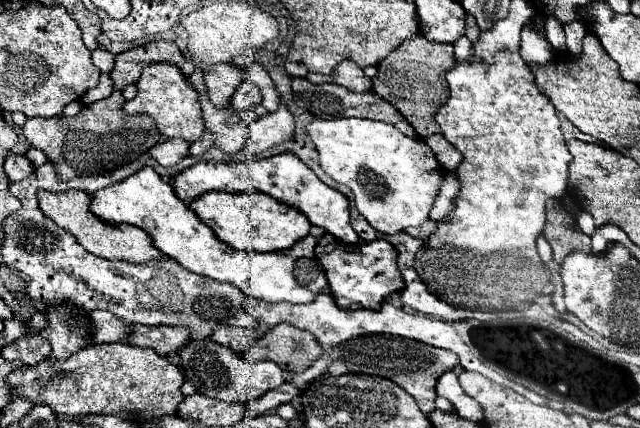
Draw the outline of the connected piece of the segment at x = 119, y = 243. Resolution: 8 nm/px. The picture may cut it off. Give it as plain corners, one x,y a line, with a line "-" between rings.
70,190
70,192
38,192
38,202
42,212
56,222
60,228
70,232
80,246
84,246
90,254
102,256
106,260
126,260
132,264
142,264
142,262
154,262
160,260
164,254
152,244
152,238
142,232
136,226
130,224
106,224
98,220
92,210
90,210
90,196
82,190

